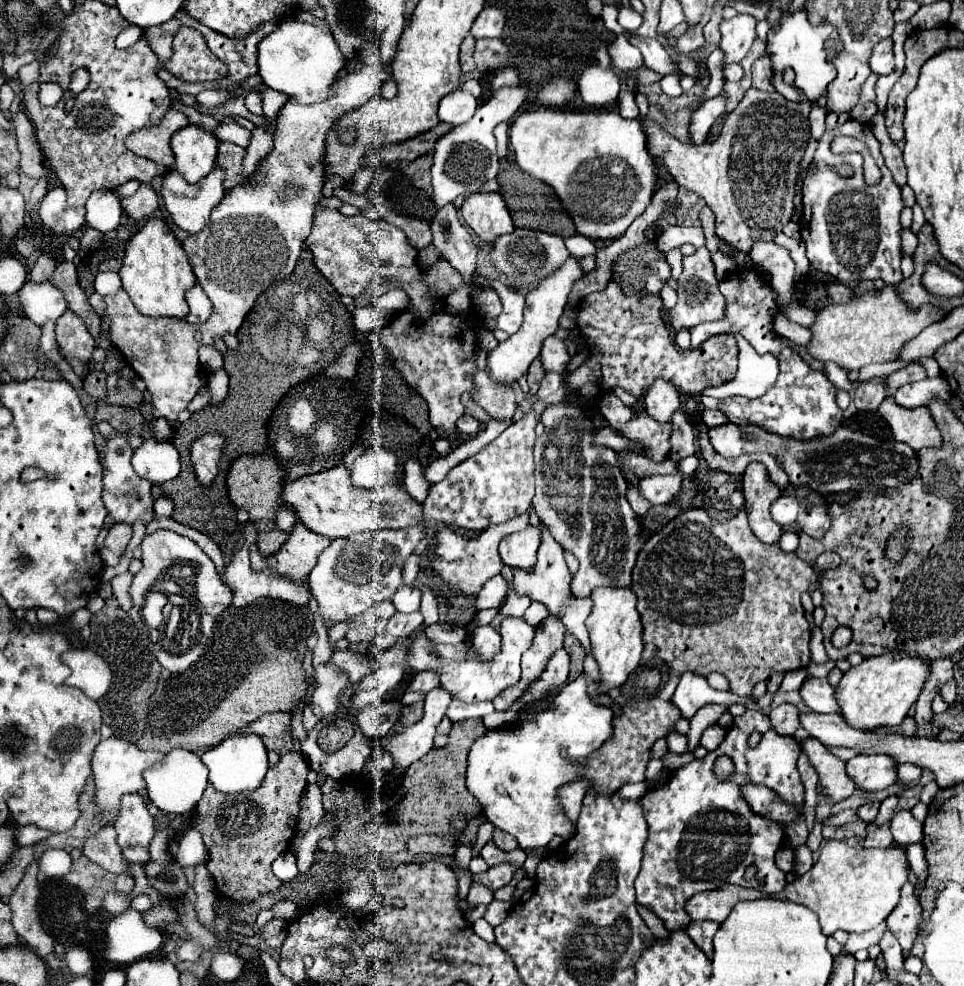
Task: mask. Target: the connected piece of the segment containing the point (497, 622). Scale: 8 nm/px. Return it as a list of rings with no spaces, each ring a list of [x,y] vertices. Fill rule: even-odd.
[[[504,566],[501,570],[501,574],[508,581],[508,590],[505,596],[506,603],[500,607],[499,613],[491,622],[498,631],[500,631],[500,626],[504,619],[515,614],[514,612],[520,612],[520,617],[523,616],[532,602],[528,596],[518,596],[515,593],[513,589],[513,575],[510,567]]]

